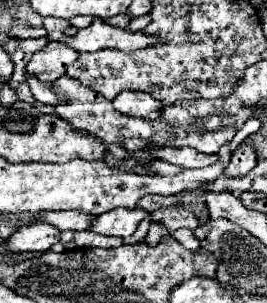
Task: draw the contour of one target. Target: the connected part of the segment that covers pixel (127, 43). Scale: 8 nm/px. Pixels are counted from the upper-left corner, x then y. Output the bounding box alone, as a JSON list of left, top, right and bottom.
[62,19,162,53]

